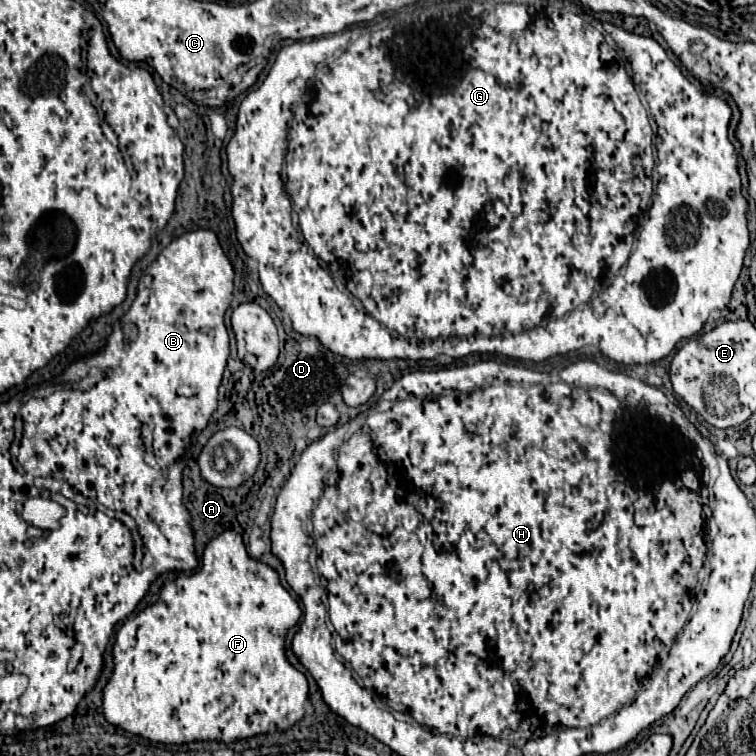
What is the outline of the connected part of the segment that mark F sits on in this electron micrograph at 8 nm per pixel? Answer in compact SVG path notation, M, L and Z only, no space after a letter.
M223 531L219 535L215 535L203 549L201 555L201 565L199 571L191 573L191 575L181 575L173 581L167 581L161 591L159 597L153 605L145 607L143 611L139 611L133 619L125 621L117 635L115 635L115 643L113 643L113 673L107 681L107 685L101 691L103 697L103 717L115 725L121 727L133 735L141 735L143 739L155 741L155 743L165 743L165 745L181 745L181 743L191 743L191 741L223 741L223 743L231 743L231 741L239 741L239 739L251 739L255 735L263 735L267 733L269 725L275 725L277 729L291 729L297 721L303 719L305 715L305 703L309 701L309 685L307 679L301 671L297 671L285 655L285 637L289 633L291 627L295 627L299 623L301 617L301 609L299 603L291 597L291 593L279 583L277 571L273 567L269 567L263 561L253 559L243 543L243 537L237 531Z

